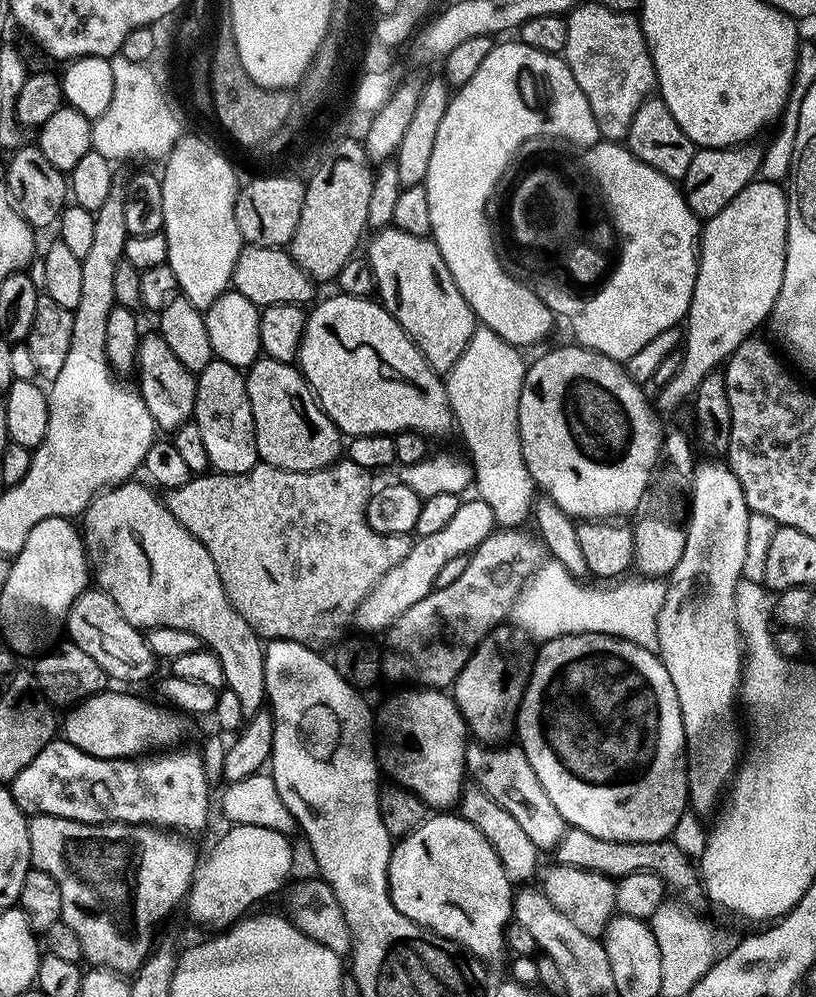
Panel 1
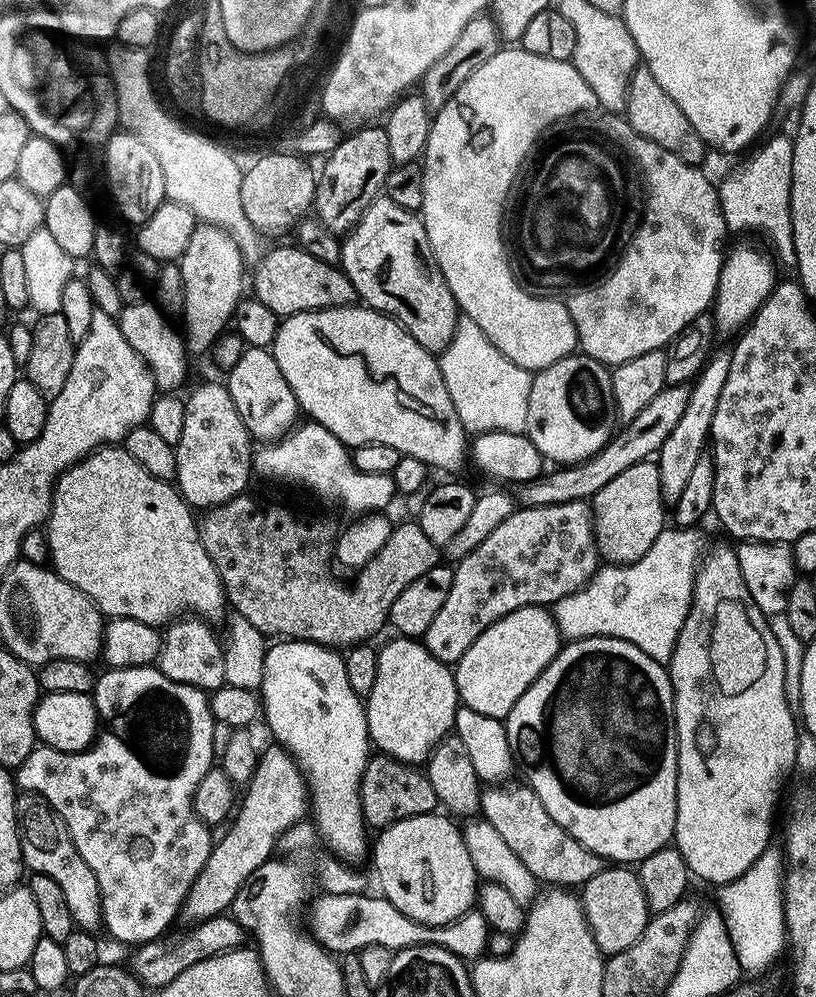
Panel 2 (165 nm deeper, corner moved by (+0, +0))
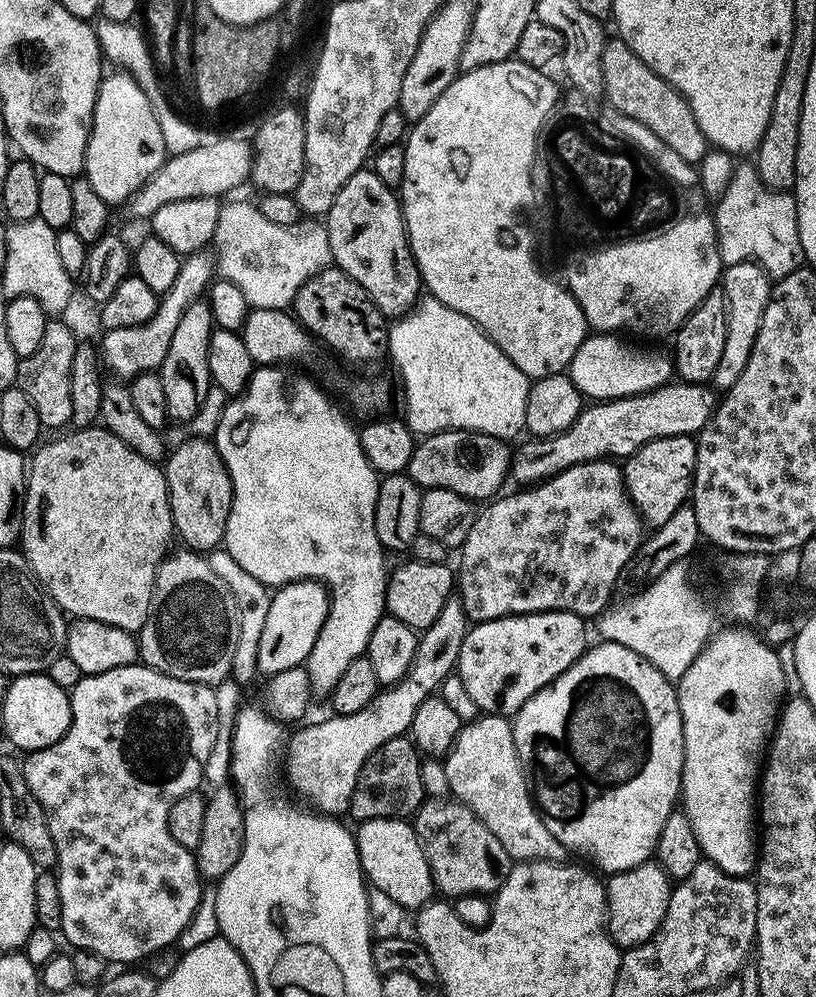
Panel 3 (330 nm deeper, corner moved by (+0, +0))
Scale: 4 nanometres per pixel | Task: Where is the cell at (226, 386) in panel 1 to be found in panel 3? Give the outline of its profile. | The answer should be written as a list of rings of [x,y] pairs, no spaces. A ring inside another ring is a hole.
[[[188,440],[167,457],[164,464],[173,527],[189,549],[208,552],[222,543],[232,510],[233,483],[229,471],[211,441]]]

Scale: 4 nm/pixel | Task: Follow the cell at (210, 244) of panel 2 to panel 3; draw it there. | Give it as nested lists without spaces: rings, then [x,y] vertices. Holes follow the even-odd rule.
[[[197,302],[190,305],[182,316],[182,322],[178,324],[178,330],[170,342],[170,350],[166,350],[166,358],[160,363],[158,375],[162,378],[162,386],[166,390],[168,415],[173,421],[194,419],[199,414],[200,407],[207,402],[208,391],[213,391],[208,361],[213,331],[211,304]]]

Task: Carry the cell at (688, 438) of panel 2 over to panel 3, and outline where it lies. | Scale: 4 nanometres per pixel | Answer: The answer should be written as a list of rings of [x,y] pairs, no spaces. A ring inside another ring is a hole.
[[[734,263],[723,269],[720,282],[728,302],[727,336],[722,359],[710,382],[717,391],[727,392],[730,386],[738,382],[738,377],[742,375],[746,362],[749,361],[750,350],[753,349],[761,320],[772,297],[772,280],[758,264]]]

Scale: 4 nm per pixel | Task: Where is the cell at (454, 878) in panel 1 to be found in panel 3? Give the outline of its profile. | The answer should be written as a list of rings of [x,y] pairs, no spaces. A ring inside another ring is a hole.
[[[374,818],[365,820],[355,829],[360,869],[373,889],[388,894],[407,910],[419,910],[433,899],[432,871],[426,862],[424,848],[415,827],[407,819]]]

